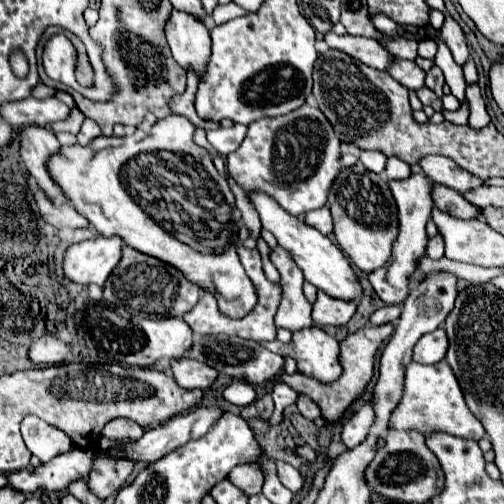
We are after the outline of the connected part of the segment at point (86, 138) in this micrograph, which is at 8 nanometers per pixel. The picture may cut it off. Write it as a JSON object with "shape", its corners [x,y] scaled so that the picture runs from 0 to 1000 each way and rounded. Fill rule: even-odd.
{"shape":[[[169,238],[169,246],[161,250],[161,262],[157,262],[153,278],[157,278],[161,290],[177,290],[177,282],[188,278],[196,266],[200,266],[196,250],[192,250],[185,238]]]}

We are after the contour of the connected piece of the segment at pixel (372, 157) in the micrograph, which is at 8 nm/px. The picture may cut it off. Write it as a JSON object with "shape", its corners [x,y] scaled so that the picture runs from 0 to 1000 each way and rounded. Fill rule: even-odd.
{"shape":[[[716,298],[716,321],[724,325],[728,337],[740,337],[748,345],[756,345],[764,337],[764,310],[756,302],[728,302],[728,298]]]}

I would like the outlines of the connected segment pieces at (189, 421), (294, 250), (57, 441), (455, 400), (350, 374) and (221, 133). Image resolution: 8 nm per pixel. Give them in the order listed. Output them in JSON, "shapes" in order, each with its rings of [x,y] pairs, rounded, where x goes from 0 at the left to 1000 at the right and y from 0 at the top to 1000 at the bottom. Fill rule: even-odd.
{"shapes":[[[[395,806],[367,825],[343,825],[335,837],[288,853],[280,873],[272,873],[252,901],[280,917],[308,917],[367,877],[399,869],[438,829],[438,821],[442,813],[435,806]]],[[[522,381],[494,385],[494,389],[502,397],[506,417],[514,421],[514,433],[518,433],[522,452],[530,452],[534,460],[542,460],[546,472],[550,472],[550,480],[565,496],[573,496],[581,504],[581,516],[601,536],[609,560],[617,560],[621,567],[629,567],[645,583],[653,583],[661,591],[673,591],[673,595],[712,599],[720,591],[720,571],[712,563],[712,552],[708,552],[708,544],[704,544],[692,512],[677,500],[677,492],[669,484],[661,484],[649,468],[641,468],[625,452],[617,452],[605,440],[589,437],[585,429],[569,425],[538,389],[530,389]]],[[[73,825],[46,829],[42,861],[58,897],[77,905],[85,917],[97,917],[101,909],[149,889],[149,881],[125,853],[117,853],[113,845],[101,845],[97,837]]],[[[883,716],[859,724],[815,718],[808,726],[800,794],[780,813],[772,845],[776,849],[792,849],[792,853],[823,849],[835,861],[851,861],[851,857],[875,853],[875,857],[891,857],[899,865],[938,869],[938,873],[954,873],[962,865],[962,853],[958,853],[954,837],[923,806],[911,758],[907,758],[899,734],[887,726]]],[[[772,639],[772,643],[756,643],[756,647],[724,643],[724,647],[720,647],[716,655],[708,655],[704,663],[688,667],[688,671],[677,679],[677,706],[673,706],[673,714],[677,714],[677,722],[681,722],[681,742],[677,742],[677,750],[665,754],[661,762],[637,762],[637,758],[629,758],[629,754],[621,754],[621,750],[597,746],[593,738],[589,738],[589,742],[562,742],[562,758],[573,762],[585,778],[601,778],[601,782],[609,782],[613,790],[621,790],[621,798],[633,802],[633,810],[637,810],[637,817],[641,817],[641,829],[645,829],[649,837],[669,833],[669,829],[696,806],[696,798],[708,794],[708,790],[720,782],[728,758],[732,758],[736,746],[740,746],[740,722],[744,722],[748,694],[752,694],[756,683],[780,663],[780,655],[784,655],[784,643],[776,643],[776,639]]],[[[466,246],[462,254],[435,254],[435,258],[415,258],[411,262],[411,278],[415,286],[438,306],[450,310],[458,302],[466,302],[474,294],[474,286],[482,282],[490,262],[490,250],[482,246]]]]}

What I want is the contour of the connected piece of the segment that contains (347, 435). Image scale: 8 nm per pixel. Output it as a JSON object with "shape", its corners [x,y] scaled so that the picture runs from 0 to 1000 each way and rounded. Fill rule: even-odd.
{"shape":[[[732,798],[712,817],[704,817],[696,825],[696,833],[688,833],[688,841],[677,853],[677,877],[688,889],[700,889],[700,885],[716,881],[720,869],[728,865],[732,849],[736,849],[736,841],[740,841],[740,829],[744,829],[744,821],[740,821],[740,806]]]}

